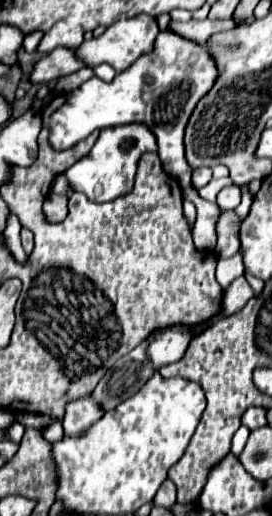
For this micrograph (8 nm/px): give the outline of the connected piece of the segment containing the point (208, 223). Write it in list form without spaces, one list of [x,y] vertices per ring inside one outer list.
[[[161,31],[155,41],[155,51],[143,55],[133,67],[117,73],[111,83],[101,81],[99,77],[89,79],[75,91],[67,95],[53,95],[53,99],[43,107],[41,119],[43,129],[49,131],[49,143],[55,151],[71,149],[75,143],[85,139],[95,129],[125,125],[125,123],[147,123],[151,131],[155,131],[159,157],[167,173],[182,187],[183,199],[191,201],[197,207],[197,221],[193,227],[193,241],[199,251],[213,251],[217,243],[215,235],[215,219],[221,209],[235,209],[241,203],[241,189],[231,185],[219,191],[217,203],[205,201],[199,197],[197,189],[191,183],[192,168],[183,151],[183,131],[195,103],[211,89],[215,83],[217,67],[211,55],[191,39],[175,35],[173,31]]]

